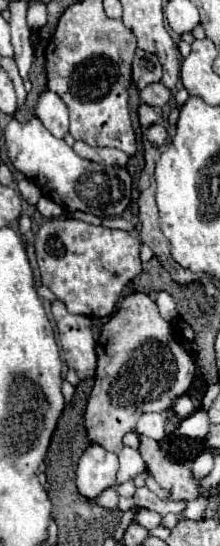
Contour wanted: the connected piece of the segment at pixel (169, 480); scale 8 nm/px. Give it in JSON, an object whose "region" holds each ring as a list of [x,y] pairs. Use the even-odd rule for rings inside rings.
{"region":[[[140,438],[140,454],[150,470],[150,474],[156,478],[156,482],[170,490],[174,500],[194,500],[200,496],[198,482],[200,478],[194,478],[190,474],[190,462],[178,464],[170,460],[158,446],[158,442],[150,438]]]}

